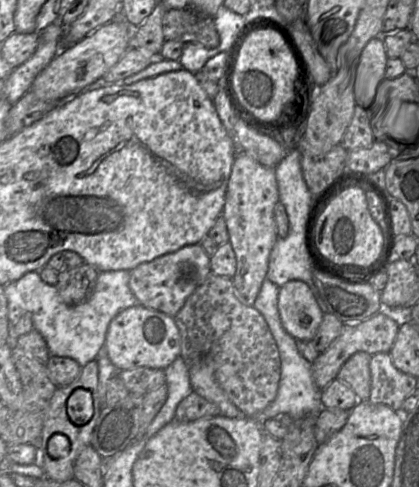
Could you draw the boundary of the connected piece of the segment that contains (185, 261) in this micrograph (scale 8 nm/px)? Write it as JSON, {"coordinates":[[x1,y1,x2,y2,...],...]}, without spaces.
{"coordinates":[[198,243,142,263,129,272,129,288,139,304,174,317,186,299,207,279,211,272,210,257]]}

